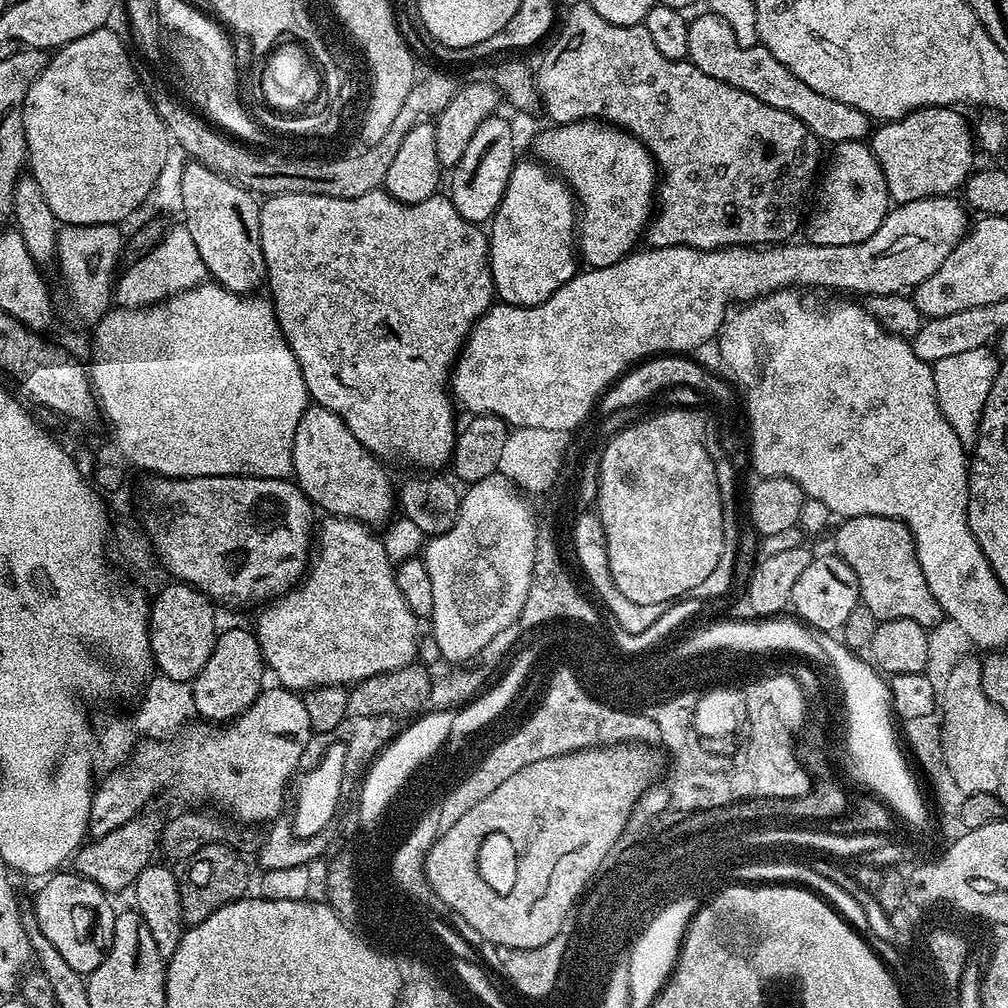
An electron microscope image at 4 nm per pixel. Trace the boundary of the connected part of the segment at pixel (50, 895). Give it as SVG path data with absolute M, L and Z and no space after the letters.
M73 870L57 871L41 884L44 885L36 892L34 909L40 932L54 942L70 967L82 974L92 972L108 955L114 938L117 909L108 901L109 893Z

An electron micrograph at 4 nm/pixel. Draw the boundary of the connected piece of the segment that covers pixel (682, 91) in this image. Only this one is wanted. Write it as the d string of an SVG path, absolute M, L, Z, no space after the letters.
M586 2L576 4L568 12L568 17L559 25L555 33L556 41L544 52L540 65L535 65L536 89L540 91L540 104L548 111L548 116L553 125L573 124L579 120L591 120L599 118L604 122L611 122L619 126L636 139L641 140L645 148L651 154L662 183L658 188L658 211L654 219L646 229L646 242L648 248L665 248L666 246L686 246L698 250L710 250L711 248L735 248L737 246L771 246L791 241L796 231L801 231L802 216L800 220L799 208L804 204L804 195L812 184L812 175L820 164L821 141L816 139L813 132L794 114L786 114L786 110L778 110L774 106L766 106L754 94L746 94L734 86L730 86L721 80L710 78L710 74L702 74L698 66L694 66L688 60L671 60L662 54L658 54L658 46L650 38L650 30L646 30L643 24L634 26L614 26L614 22L606 22L602 14L598 14Z

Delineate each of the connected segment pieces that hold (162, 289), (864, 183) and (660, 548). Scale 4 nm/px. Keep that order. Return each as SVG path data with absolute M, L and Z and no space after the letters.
M182 222L171 225L161 242L138 262L125 267L117 277L114 286L115 301L126 308L147 307L150 304L161 302L169 296L184 292L207 279L205 263L199 257L198 246L191 237L189 228Z
M864 140L842 142L831 151L832 165L816 200L817 216L806 220L806 240L818 246L850 246L870 238L882 226L890 211L890 197L882 166L878 166L878 158Z
M672 408L669 412L660 412L649 420L640 420L629 428L624 428L604 448L600 456L600 493L596 496L595 507L602 522L602 530L606 534L606 554L610 574L614 578L614 586L630 598L630 602L638 602L638 606L649 606L660 603L663 606L671 605L681 598L687 597L694 586L701 585L703 581L714 571L718 558L723 550L723 514L722 502L719 498L719 482L715 474L715 462L711 460L706 450L702 437L706 432L705 421L700 421L696 412L688 408Z

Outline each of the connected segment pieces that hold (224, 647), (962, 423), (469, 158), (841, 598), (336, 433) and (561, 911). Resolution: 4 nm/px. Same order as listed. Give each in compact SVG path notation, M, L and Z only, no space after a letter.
M228 628L219 633L206 666L191 680L195 715L204 722L231 722L258 699L266 681L266 665L255 631Z
M987 347L951 355L950 358L942 358L941 361L932 364L938 406L946 422L954 426L954 434L958 434L958 438L965 446L975 445L976 430L980 426L990 386L994 386L997 367L997 357Z
M500 114L488 116L482 122L482 126L474 130L474 138L470 138L462 158L458 158L456 167L450 172L450 199L458 214L472 224L487 225L496 215L496 208L508 189L508 179L517 159L516 140L512 137L511 126L500 117Z
M829 554L829 556L813 555L810 566L802 570L798 582L794 582L794 590L790 601L791 611L796 611L799 617L808 628L817 633L836 634L841 631L850 610L860 603L860 591L858 582L854 578L854 570L846 566L841 556Z
M313 403L302 414L292 447L295 483L321 513L356 520L359 524L387 525L393 519L394 484L384 473L385 465L350 434L348 427L321 404Z
M644 742L608 744L604 747L578 749L574 752L562 753L560 756L542 758L541 761L534 761L518 770L487 798L482 798L478 806L474 806L467 814L462 814L462 818L458 818L454 826L437 838L436 844L429 850L425 858L424 870L429 886L435 892L435 899L440 904L444 903L450 911L457 912L482 939L489 940L492 946L522 948L543 946L563 929L564 923L570 920L578 901L585 895L589 885L597 879L603 859L611 853L619 836L624 832L624 827L631 818L632 809L659 781L656 779L660 776L660 756L654 749L656 748Z

